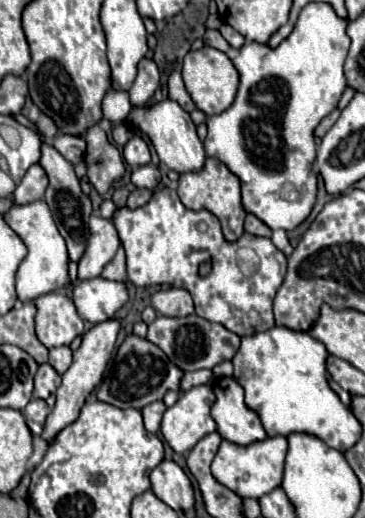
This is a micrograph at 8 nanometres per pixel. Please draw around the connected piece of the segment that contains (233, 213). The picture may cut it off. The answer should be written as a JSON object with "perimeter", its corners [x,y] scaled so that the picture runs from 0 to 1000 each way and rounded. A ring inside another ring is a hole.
{"perimeter":[[[567,303],[562,319],[551,330],[540,334],[501,334],[490,342],[490,365],[485,365],[496,392],[512,403],[529,407],[551,407],[567,403],[578,407],[611,438],[611,454],[622,465],[649,465],[666,454],[666,423],[671,423],[671,407],[660,396],[660,369],[655,369],[655,349],[638,334],[627,334],[627,326],[589,303]]]}

